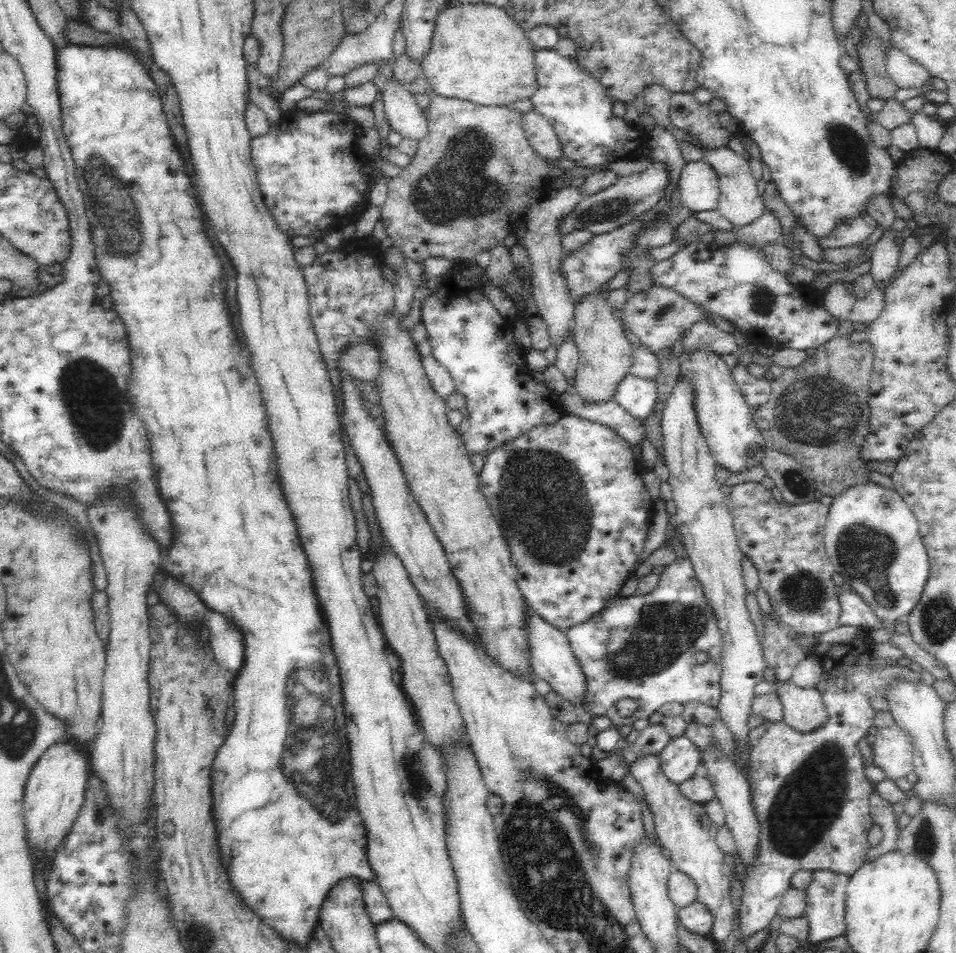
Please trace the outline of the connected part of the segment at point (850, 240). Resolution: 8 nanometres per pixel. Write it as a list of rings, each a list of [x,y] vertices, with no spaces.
[[[868,214],[861,217],[854,217],[847,223],[839,222],[839,227],[835,228],[835,232],[826,235],[817,243],[822,248],[840,248],[846,245],[859,244],[868,240],[870,235],[877,227],[877,222]]]

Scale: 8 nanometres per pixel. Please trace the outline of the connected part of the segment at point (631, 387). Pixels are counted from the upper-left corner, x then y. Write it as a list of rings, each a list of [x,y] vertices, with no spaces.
[[[629,372],[618,383],[613,400],[631,416],[645,420],[657,404],[658,384],[654,379],[634,376]]]

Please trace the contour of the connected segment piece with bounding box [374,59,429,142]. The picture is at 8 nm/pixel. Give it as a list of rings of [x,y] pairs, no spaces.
[[[378,59],[374,62],[378,62],[378,65],[380,65],[379,70],[381,71],[379,72],[379,76],[376,77],[376,80],[378,80],[378,85],[381,88],[383,112],[389,126],[392,130],[402,134],[403,138],[412,138],[419,142],[419,140],[422,140],[429,133],[426,112],[417,105],[414,95],[407,91],[402,83],[396,80],[390,64],[391,60],[383,61],[382,59]]]

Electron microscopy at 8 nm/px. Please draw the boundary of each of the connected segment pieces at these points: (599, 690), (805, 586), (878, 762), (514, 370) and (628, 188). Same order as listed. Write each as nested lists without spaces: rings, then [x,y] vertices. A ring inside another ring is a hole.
[[[686,556],[676,559],[670,566],[661,568],[660,573],[661,575],[657,587],[652,592],[645,595],[616,596],[616,598],[613,598],[611,602],[608,603],[608,606],[604,607],[598,614],[590,616],[588,620],[584,620],[584,622],[576,624],[576,626],[570,627],[564,631],[576,658],[579,660],[582,672],[586,677],[587,691],[585,692],[585,700],[587,701],[587,712],[590,712],[594,716],[607,716],[610,718],[611,724],[615,728],[621,729],[621,726],[624,726],[624,724],[632,725],[634,721],[640,718],[648,719],[650,715],[654,714],[656,711],[660,711],[660,708],[666,703],[679,702],[685,705],[687,702],[697,702],[716,707],[721,698],[721,672],[723,667],[722,633],[719,629],[714,609],[706,600],[704,589],[700,581],[696,579],[694,565],[689,557]],[[697,652],[706,652],[707,660],[702,663],[697,663],[694,658]],[[622,698],[632,698],[638,705],[637,711],[629,717],[621,716],[616,709],[617,702],[622,700]]]
[[[744,482],[731,486],[731,492],[725,501],[733,516],[739,550],[756,567],[765,606],[773,610],[778,620],[788,625],[790,632],[806,637],[819,636],[842,626],[841,604],[836,594],[836,585],[832,580],[835,568],[827,555],[823,537],[829,513],[828,506],[817,500],[795,505],[787,505],[784,501],[779,504],[771,491],[758,482]]]
[[[897,724],[874,730],[873,765],[886,775],[886,780],[895,782],[913,772],[913,747],[906,731]]]
[[[454,271],[450,276],[438,280],[423,278],[421,286],[436,287],[434,294],[424,300],[421,320],[428,330],[427,340],[432,345],[432,357],[448,369],[457,392],[466,398],[468,418],[463,418],[456,429],[469,453],[480,452],[486,456],[494,448],[518,438],[528,430],[541,424],[554,424],[564,416],[564,409],[558,396],[552,395],[545,384],[535,385],[532,381],[532,371],[520,357],[520,352],[515,346],[512,319],[507,320],[500,315],[485,296],[481,283],[467,282]]]
[[[660,161],[650,163],[648,169],[643,172],[620,177],[616,184],[611,184],[596,194],[584,196],[576,208],[560,220],[558,224],[560,238],[578,230],[586,230],[593,235],[604,234],[623,224],[628,224],[630,220],[641,216],[646,210],[650,210],[652,206],[660,202],[660,199],[665,196],[666,184],[668,184],[668,173],[664,169],[664,163]]]

